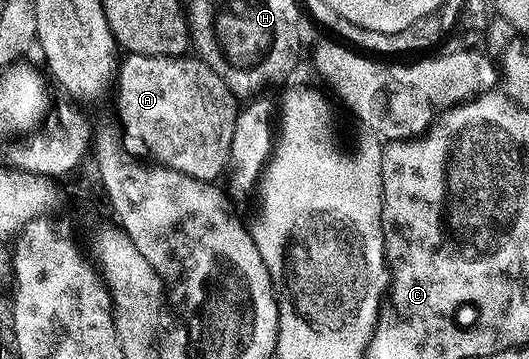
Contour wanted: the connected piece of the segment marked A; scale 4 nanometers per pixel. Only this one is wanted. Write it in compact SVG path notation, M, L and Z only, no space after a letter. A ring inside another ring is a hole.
M132 53L124 58L116 72L114 93L126 133L143 143L156 164L202 181L218 180L227 167L239 110L231 90L223 91L226 83L219 83L219 87L180 87L175 81L173 57Z

